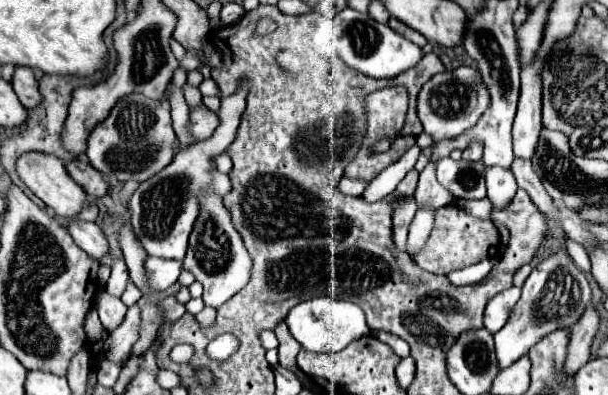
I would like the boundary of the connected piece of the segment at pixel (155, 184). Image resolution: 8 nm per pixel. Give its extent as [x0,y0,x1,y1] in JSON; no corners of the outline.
[129,82,249,260]

